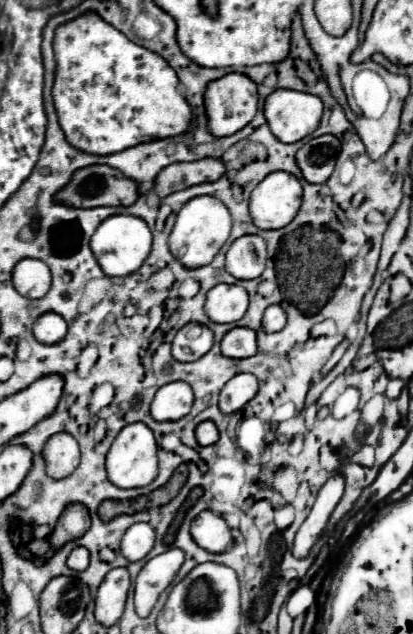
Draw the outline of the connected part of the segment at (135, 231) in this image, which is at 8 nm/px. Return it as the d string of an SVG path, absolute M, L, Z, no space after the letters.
M127 214L109 216L95 230L95 234L91 238L91 250L93 250L101 270L107 276L127 276L131 272L135 272L145 262L145 258L149 256L149 252L151 252L151 230L145 224L145 220L141 220L137 216L127 216Z

